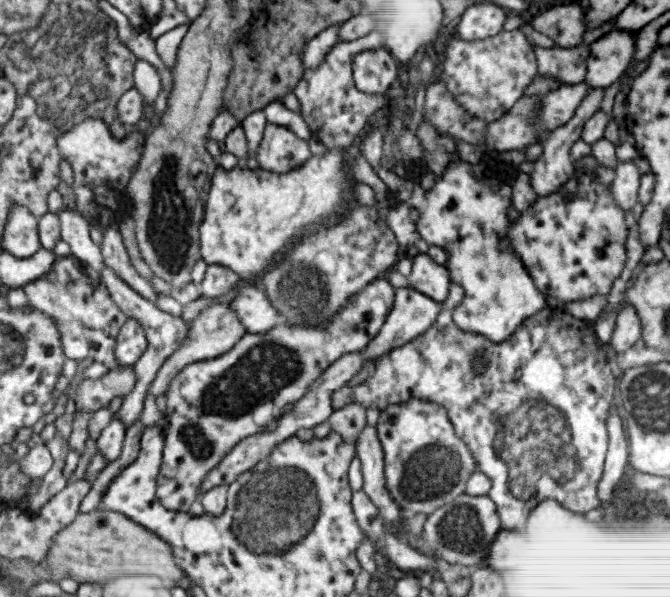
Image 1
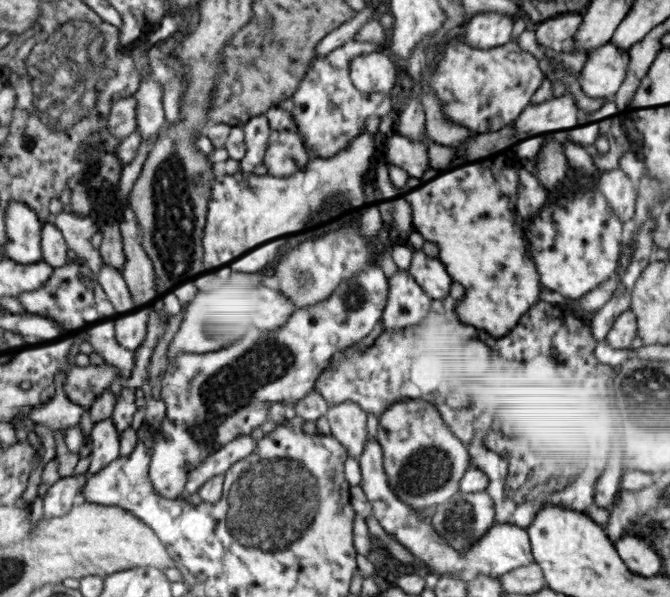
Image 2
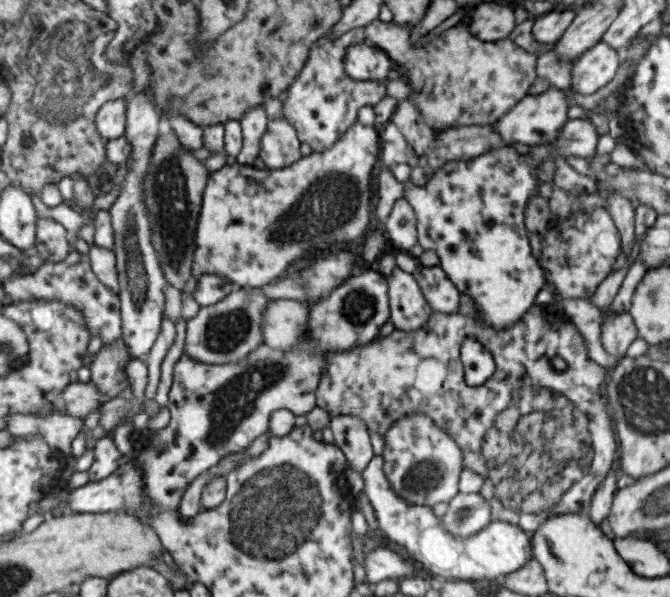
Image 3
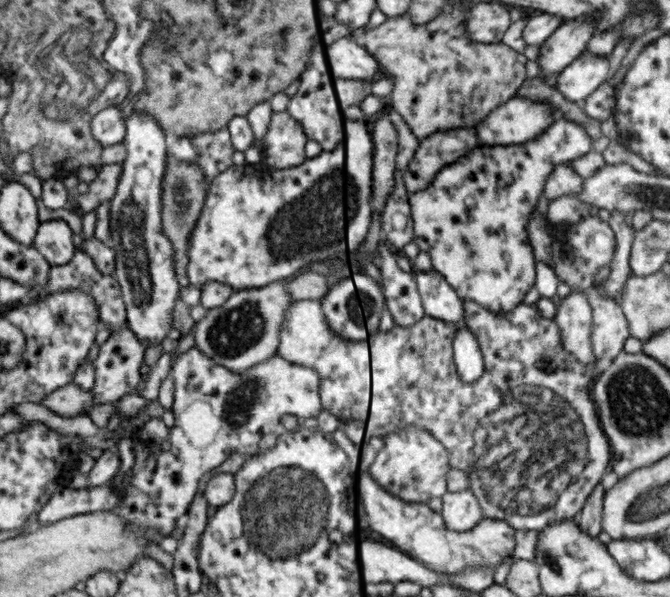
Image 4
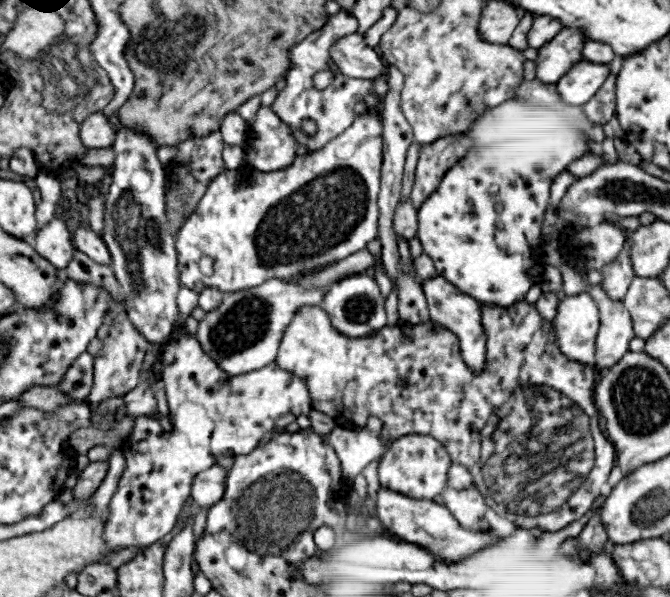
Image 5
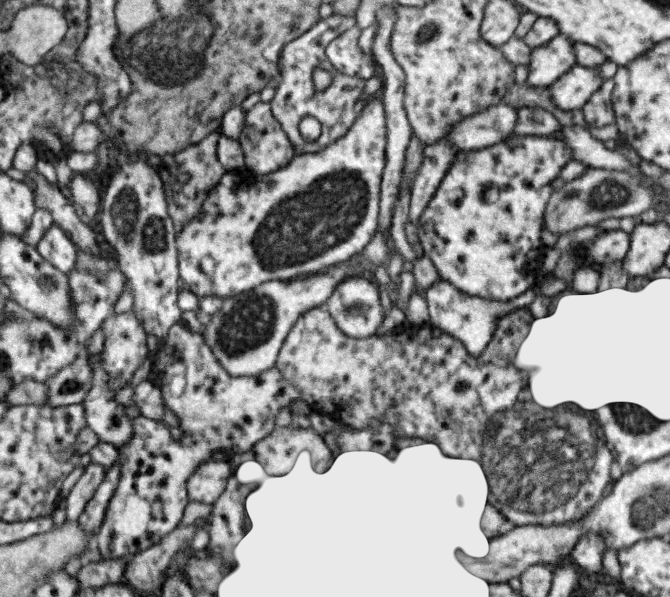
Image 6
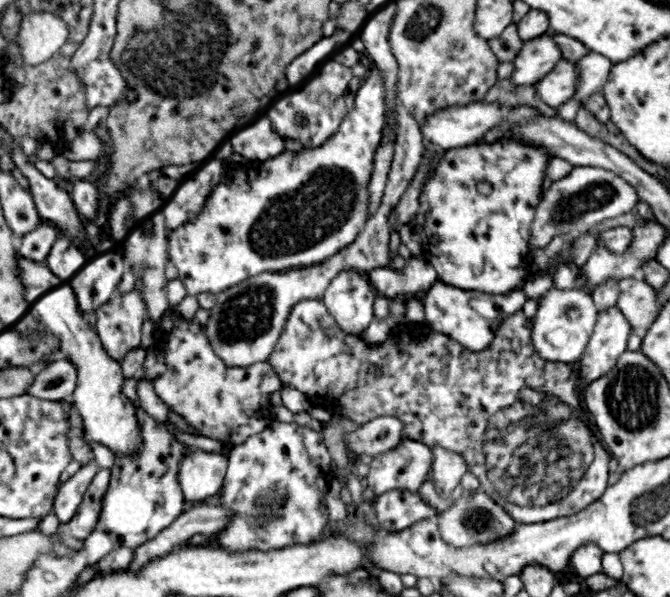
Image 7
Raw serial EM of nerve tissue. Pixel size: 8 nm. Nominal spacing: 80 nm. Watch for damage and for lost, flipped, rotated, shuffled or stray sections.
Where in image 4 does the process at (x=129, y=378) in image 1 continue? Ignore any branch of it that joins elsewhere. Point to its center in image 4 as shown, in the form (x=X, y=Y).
(x=68, y=402)

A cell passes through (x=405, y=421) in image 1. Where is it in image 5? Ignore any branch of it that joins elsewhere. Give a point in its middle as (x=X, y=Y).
(x=417, y=465)

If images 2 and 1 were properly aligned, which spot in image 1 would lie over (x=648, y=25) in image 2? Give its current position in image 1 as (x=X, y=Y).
(x=645, y=18)

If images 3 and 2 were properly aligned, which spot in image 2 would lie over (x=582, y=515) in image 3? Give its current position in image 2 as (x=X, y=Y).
(x=581, y=513)

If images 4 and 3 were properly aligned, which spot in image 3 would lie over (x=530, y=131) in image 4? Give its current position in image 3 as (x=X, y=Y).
(x=536, y=131)

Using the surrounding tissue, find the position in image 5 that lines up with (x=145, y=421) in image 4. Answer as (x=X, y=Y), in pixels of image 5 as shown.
(x=140, y=421)

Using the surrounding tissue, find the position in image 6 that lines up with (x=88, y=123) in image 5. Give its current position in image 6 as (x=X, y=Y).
(x=88, y=123)

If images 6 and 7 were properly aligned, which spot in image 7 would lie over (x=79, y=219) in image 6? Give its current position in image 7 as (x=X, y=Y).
(x=86, y=227)

